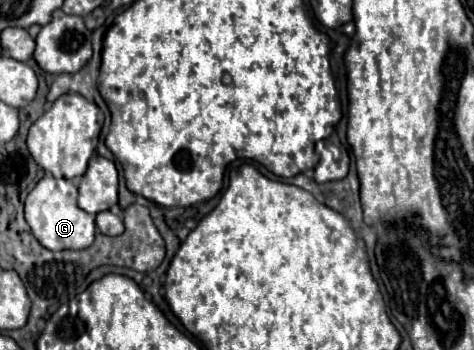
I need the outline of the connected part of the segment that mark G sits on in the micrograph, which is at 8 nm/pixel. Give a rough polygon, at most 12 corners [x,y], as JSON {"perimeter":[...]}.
{"perimeter":[[44,175],[24,201],[50,251],[90,247],[94,215]]}

